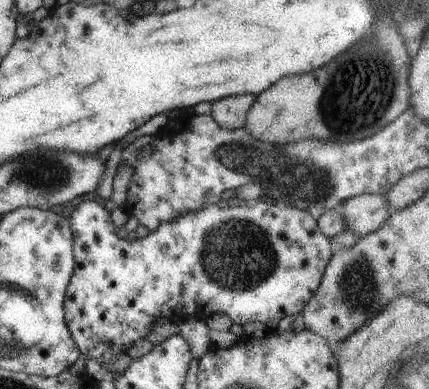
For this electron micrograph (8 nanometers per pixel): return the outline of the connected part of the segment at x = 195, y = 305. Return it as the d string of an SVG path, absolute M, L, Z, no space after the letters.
M261 199L253 206L226 206L218 208L210 205L199 211L188 211L177 216L174 220L169 220L159 224L155 231L149 231L145 238L127 240L119 239L113 234L113 224L110 220L110 207L103 207L97 202L81 202L75 209L71 208L69 217L74 255L74 266L71 272L69 283L67 284L64 300L64 322L71 334L71 339L88 360L95 360L99 364L113 360L115 356L124 352L124 349L135 340L144 338L151 329L151 326L158 319L169 319L174 323L179 323L188 317L206 320L214 313L225 314L232 323L243 325L248 322L260 322L264 325L270 320L281 320L287 315L301 313L303 306L315 295L315 290L319 287L324 269L331 259L333 248L329 240L319 231L316 221L311 218L307 210L287 207L283 204L275 204L271 200Z

